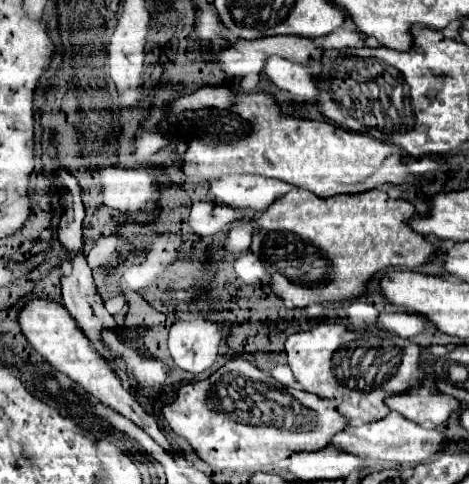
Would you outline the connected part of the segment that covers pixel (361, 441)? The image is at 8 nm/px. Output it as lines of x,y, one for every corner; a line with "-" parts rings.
390,412
388,418
384,418
380,422
370,422
370,424
358,426
358,428
348,426
348,430
342,430
340,434
336,434
336,438
332,440
332,446
336,446
338,450
348,450
348,454
356,454
358,458
370,460
374,464
378,464
378,462
424,464
432,458
432,454
440,452
448,442
450,442
450,438
444,432
422,428
422,426
410,422
408,418
404,418
402,414

